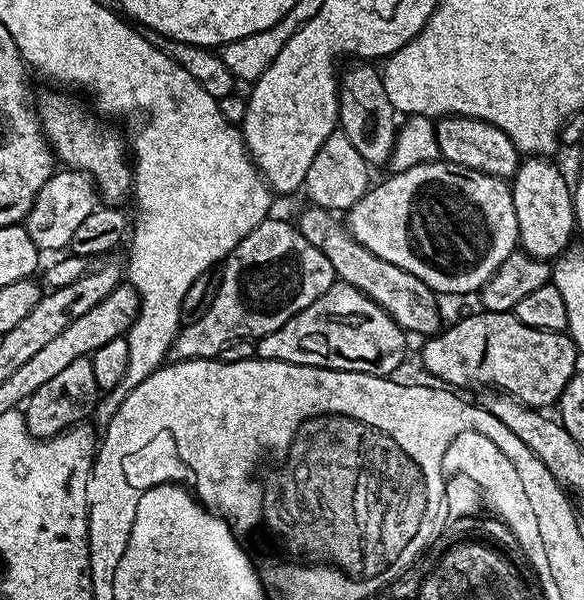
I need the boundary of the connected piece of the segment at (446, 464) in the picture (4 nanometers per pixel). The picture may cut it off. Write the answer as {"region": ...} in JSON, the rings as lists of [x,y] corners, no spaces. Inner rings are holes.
{"region":[[[466,423],[462,431],[454,431],[454,435],[450,435],[450,443],[446,443],[446,447],[441,447],[441,460],[436,464],[436,478],[446,488],[448,478],[460,473],[470,473],[474,479],[478,479],[488,495],[486,507],[490,511],[493,510],[495,513],[492,513],[517,537],[526,539],[526,535],[522,535],[522,519],[534,519],[534,507],[530,507],[530,495],[526,495],[526,487],[522,487],[522,475],[518,475],[518,463],[514,463],[514,459],[510,459],[510,451],[506,451],[506,447],[502,447],[502,443],[498,443],[498,439],[490,435],[490,431],[482,431],[478,423]]]}

